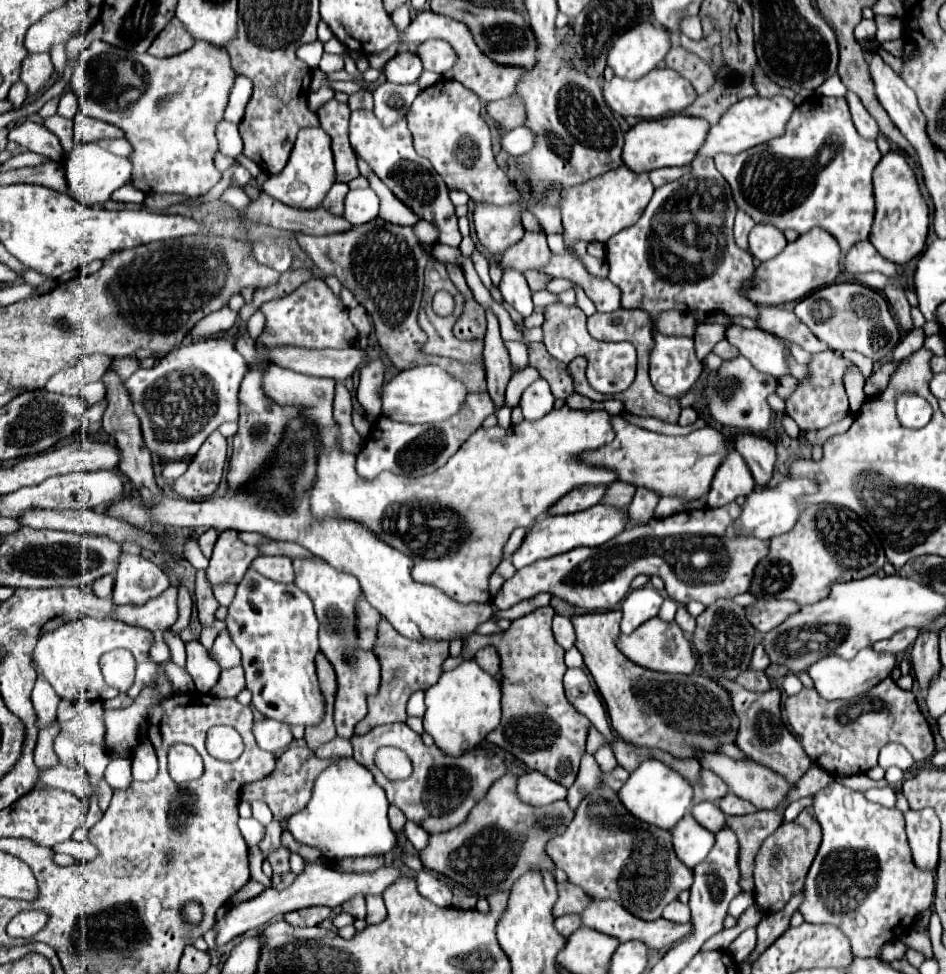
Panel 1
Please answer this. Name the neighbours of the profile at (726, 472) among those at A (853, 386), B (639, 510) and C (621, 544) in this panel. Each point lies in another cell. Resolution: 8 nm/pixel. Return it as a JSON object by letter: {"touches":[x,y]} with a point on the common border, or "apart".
{"A":"apart","B":"apart","C":{"touches":[720,506]}}

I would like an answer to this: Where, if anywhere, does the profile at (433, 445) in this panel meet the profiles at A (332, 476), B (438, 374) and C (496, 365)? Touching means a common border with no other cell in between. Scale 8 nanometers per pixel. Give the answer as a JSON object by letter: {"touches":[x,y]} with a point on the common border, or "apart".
{"A":{"touches":[410,476]},"B":{"touches":[426,424]},"C":{"touches":[491,400]}}

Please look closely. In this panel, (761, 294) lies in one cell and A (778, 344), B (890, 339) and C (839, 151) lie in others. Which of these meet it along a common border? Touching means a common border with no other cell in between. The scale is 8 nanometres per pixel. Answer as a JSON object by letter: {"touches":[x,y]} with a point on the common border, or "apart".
{"A":"apart","B":{"touches":[815,291]},"C":{"touches":[830,233]}}

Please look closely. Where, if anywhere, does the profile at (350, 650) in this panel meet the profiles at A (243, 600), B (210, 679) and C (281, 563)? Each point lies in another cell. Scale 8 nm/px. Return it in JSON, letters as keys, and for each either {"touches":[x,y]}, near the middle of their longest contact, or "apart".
{"A":{"touches":[314,611]},"B":"apart","C":{"touches":[294,571]}}

